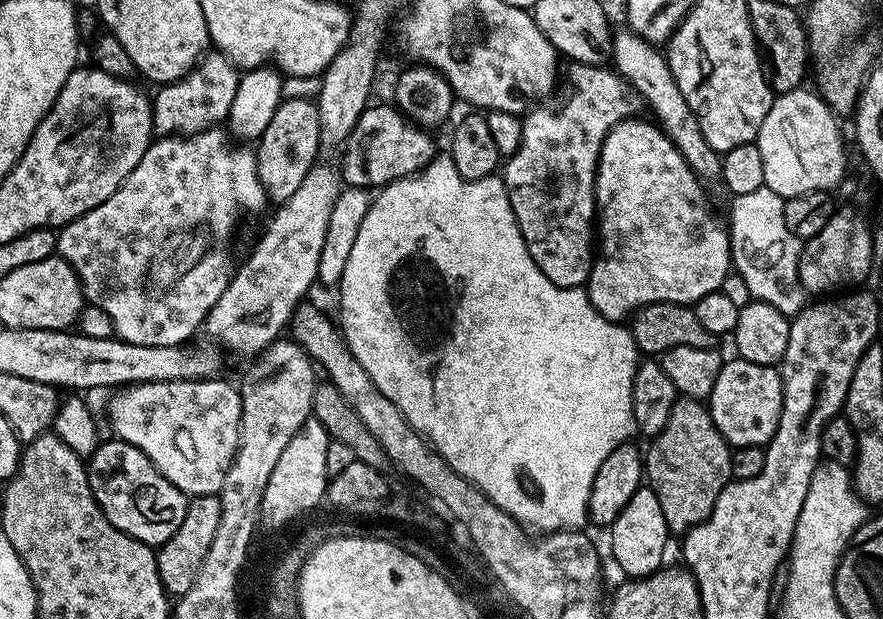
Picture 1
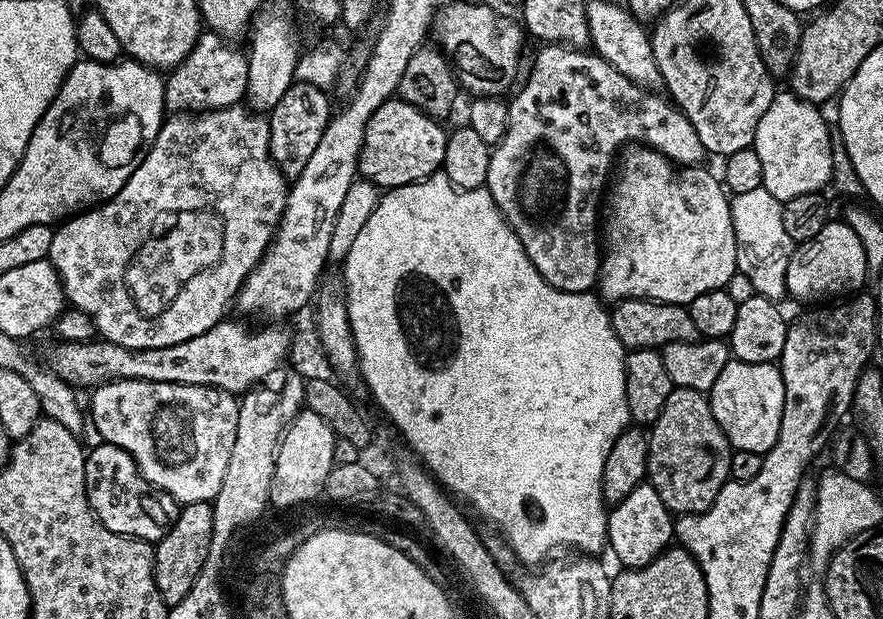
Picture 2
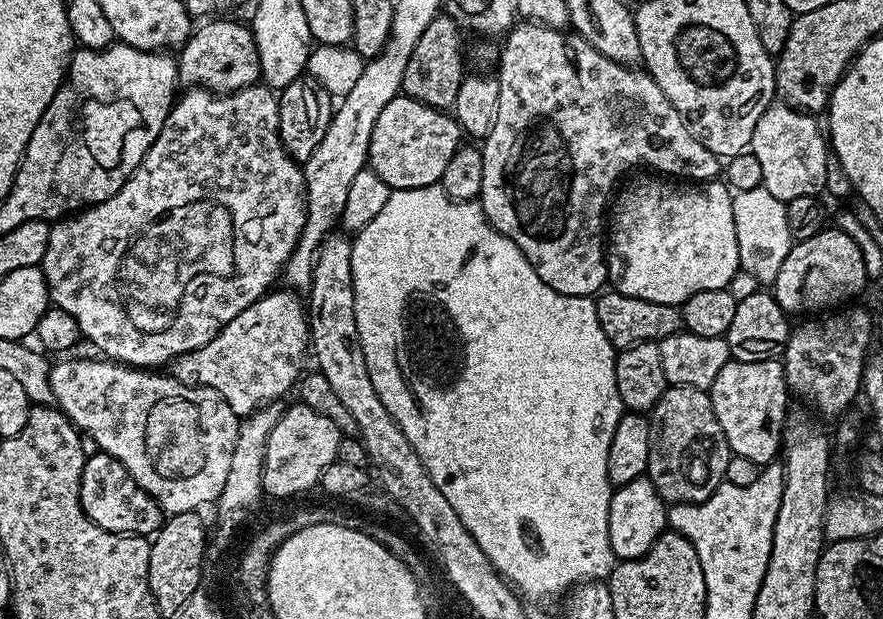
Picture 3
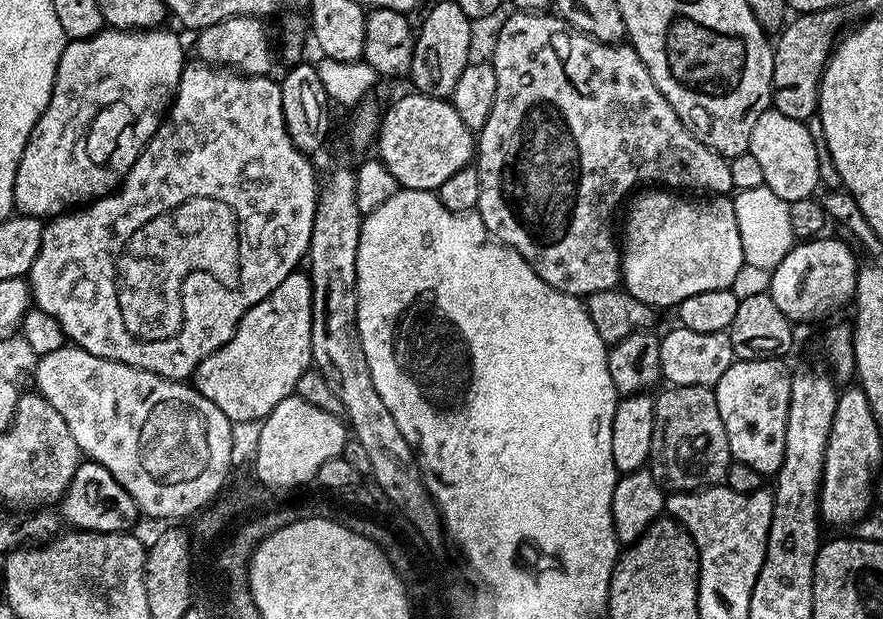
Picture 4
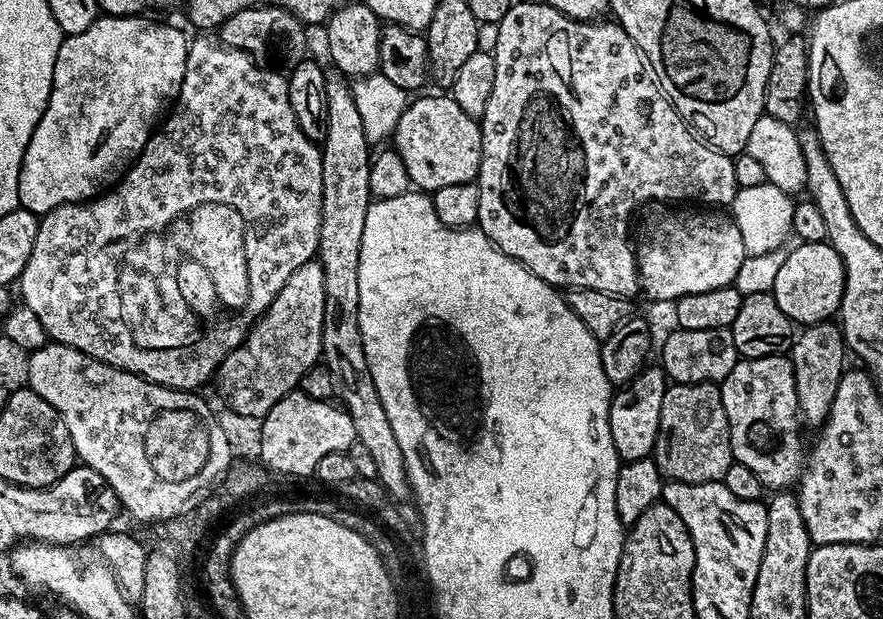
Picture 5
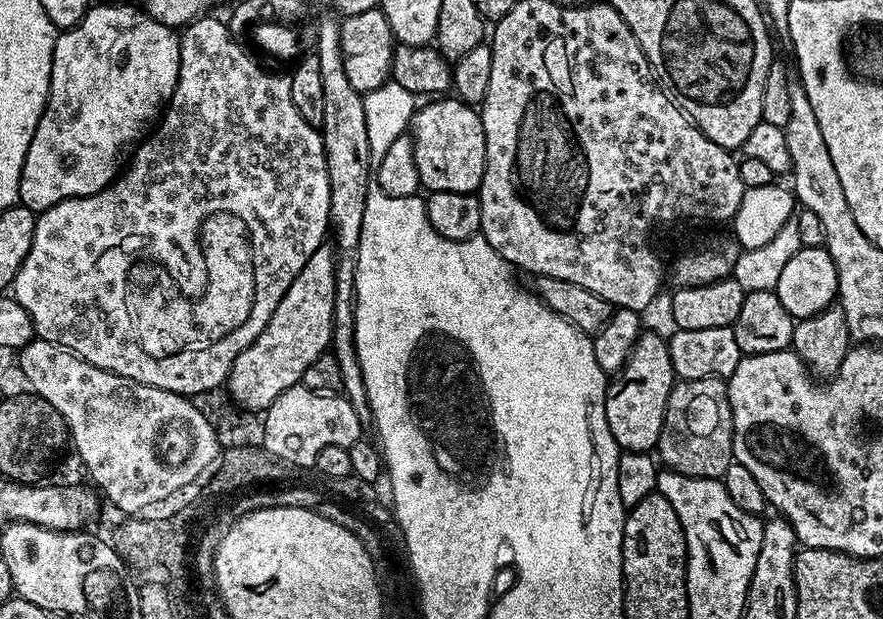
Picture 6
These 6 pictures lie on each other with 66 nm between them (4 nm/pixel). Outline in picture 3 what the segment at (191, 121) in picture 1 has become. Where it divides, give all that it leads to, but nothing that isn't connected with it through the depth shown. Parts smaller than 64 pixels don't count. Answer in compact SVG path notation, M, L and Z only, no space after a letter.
M208 18L201 23L204 24L201 28L200 25L193 27L188 41L179 49L176 79L185 89L207 88L209 92L227 94L261 79L258 46L251 27L236 20L220 19L224 18Z

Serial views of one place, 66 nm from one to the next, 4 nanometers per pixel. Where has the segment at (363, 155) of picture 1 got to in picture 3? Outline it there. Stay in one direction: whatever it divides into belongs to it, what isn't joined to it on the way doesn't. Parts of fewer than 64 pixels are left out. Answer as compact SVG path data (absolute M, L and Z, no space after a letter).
M403 94L386 102L378 122L374 122L374 134L370 134L370 150L367 167L382 178L394 190L397 188L425 188L439 184L450 158L462 147L462 133L455 115L431 108Z

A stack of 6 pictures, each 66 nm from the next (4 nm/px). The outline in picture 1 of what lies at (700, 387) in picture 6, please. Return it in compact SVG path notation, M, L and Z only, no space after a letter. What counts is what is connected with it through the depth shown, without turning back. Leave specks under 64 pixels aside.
M687 398L676 399L665 428L649 444L642 456L647 487L658 494L669 533L686 533L712 513L718 494L732 480L733 449L714 426L707 407Z

